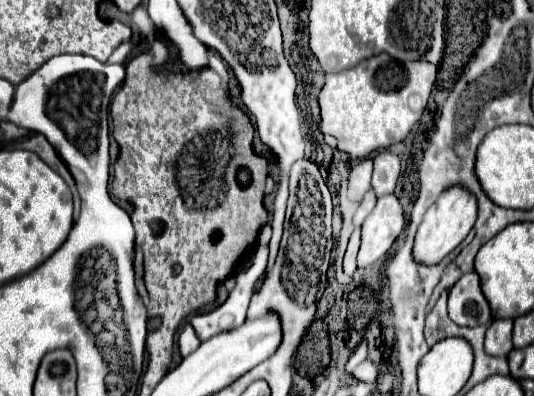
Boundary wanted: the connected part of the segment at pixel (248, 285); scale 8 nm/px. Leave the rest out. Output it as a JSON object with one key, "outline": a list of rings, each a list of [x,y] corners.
{"outline":[[[270,226],[262,228],[262,232],[260,232],[260,236],[258,236],[256,254],[254,254],[254,258],[252,258],[250,266],[248,266],[246,270],[242,270],[240,274],[236,274],[236,286],[232,288],[232,292],[230,292],[228,300],[226,300],[220,308],[216,308],[214,312],[208,312],[208,314],[196,314],[196,316],[192,316],[192,318],[190,318],[190,324],[194,326],[194,330],[196,330],[196,334],[198,334],[198,338],[200,338],[200,340],[208,340],[208,338],[212,338],[212,336],[216,336],[216,334],[230,332],[230,330],[238,328],[240,324],[244,324],[244,320],[246,320],[246,310],[248,310],[248,302],[250,302],[250,298],[252,298],[252,294],[254,294],[254,286],[256,286],[256,282],[260,280],[260,276],[264,274],[264,268],[266,268],[270,232],[272,232],[272,230],[270,230]]]}

